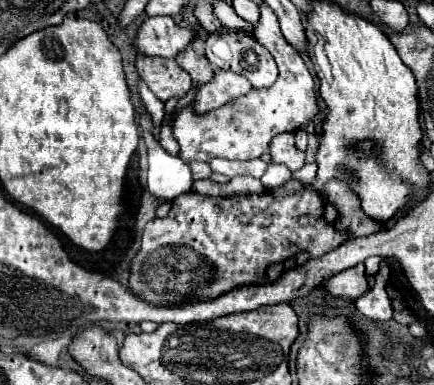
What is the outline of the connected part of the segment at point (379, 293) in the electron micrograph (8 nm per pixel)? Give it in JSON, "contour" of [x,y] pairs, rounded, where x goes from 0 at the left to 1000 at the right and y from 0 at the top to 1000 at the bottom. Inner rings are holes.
{"contour":[[[887,675],[878,681],[873,712],[859,732],[859,743],[850,748],[846,764],[827,769],[818,779],[818,795],[832,816],[841,816],[855,831],[901,831],[906,826],[906,800],[901,800],[901,779],[892,769],[889,740],[896,722],[899,699]]]}

